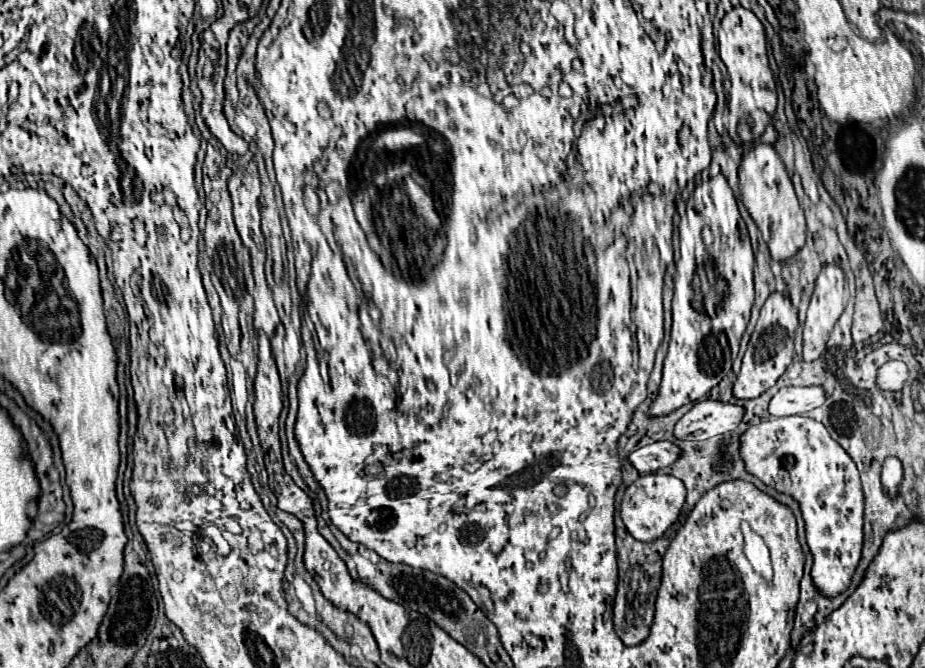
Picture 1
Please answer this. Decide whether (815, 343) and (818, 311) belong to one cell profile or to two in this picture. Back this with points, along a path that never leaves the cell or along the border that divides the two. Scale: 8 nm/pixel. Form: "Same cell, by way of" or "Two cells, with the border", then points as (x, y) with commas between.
Same cell, by way of (816, 327)

